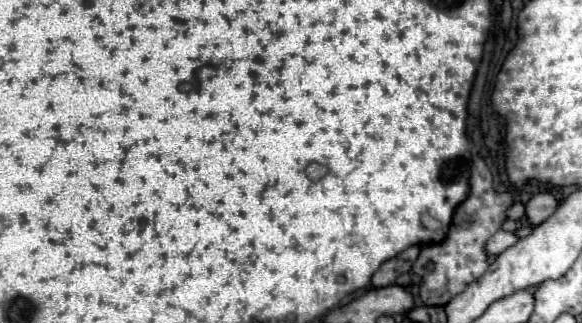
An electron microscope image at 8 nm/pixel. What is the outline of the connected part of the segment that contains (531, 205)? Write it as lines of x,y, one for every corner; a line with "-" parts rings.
539,192
527,202
527,218
533,226
537,226
543,220
547,220
547,216
551,216
551,212
555,212
557,206
559,202
551,192

